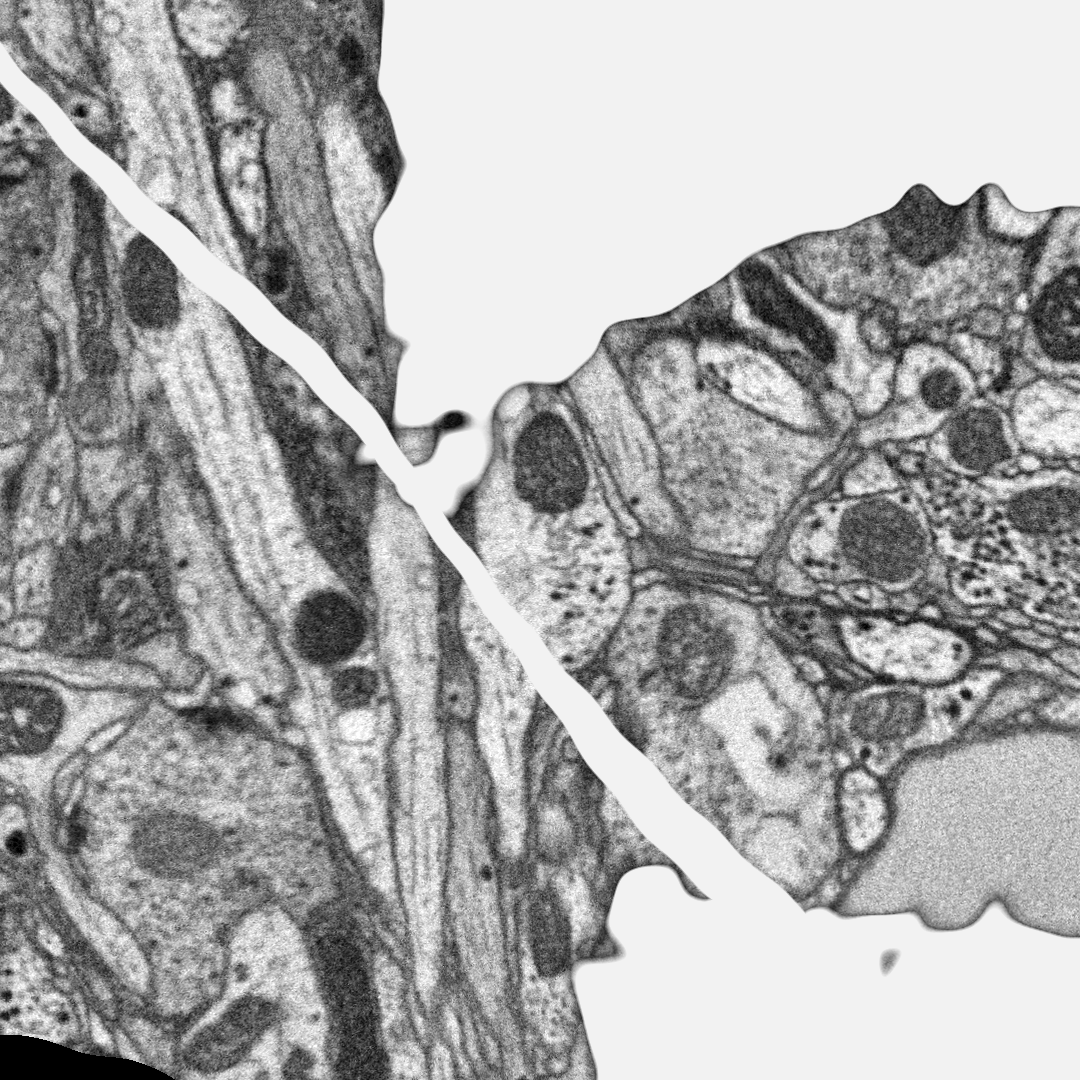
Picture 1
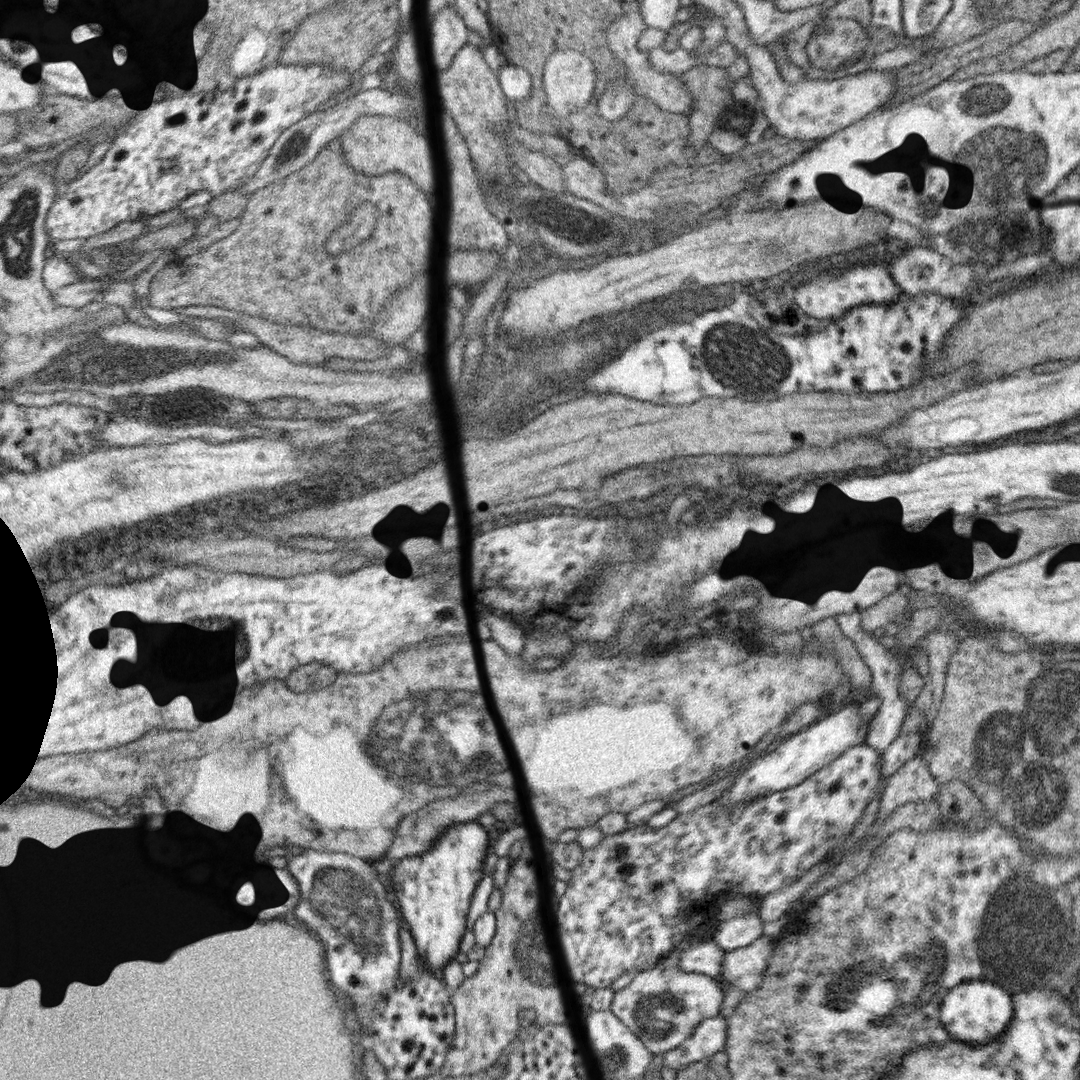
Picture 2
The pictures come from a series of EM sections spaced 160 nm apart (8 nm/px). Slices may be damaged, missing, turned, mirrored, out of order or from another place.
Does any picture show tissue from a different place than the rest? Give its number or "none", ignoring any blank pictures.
none

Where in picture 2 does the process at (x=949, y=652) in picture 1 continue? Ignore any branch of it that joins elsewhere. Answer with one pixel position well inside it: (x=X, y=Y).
(x=433, y=892)

